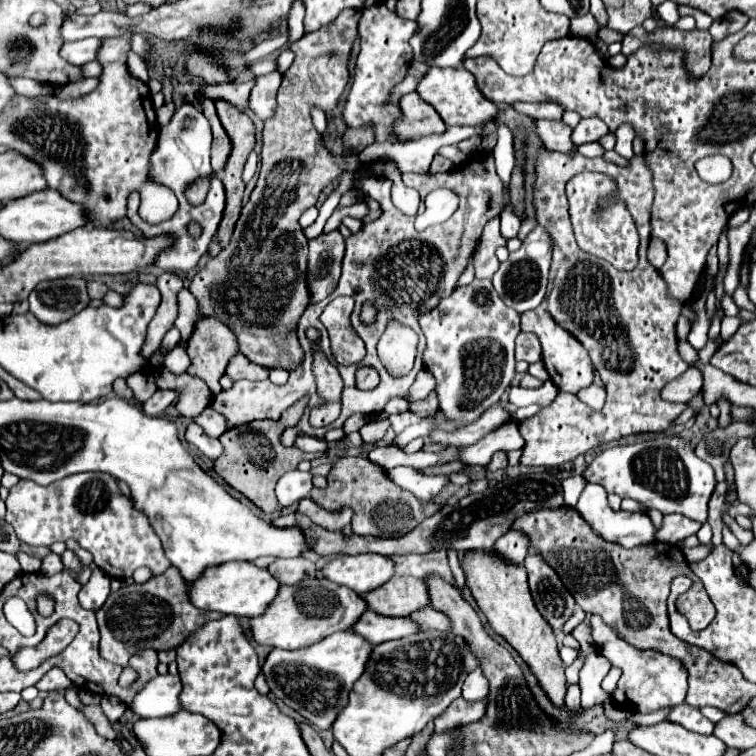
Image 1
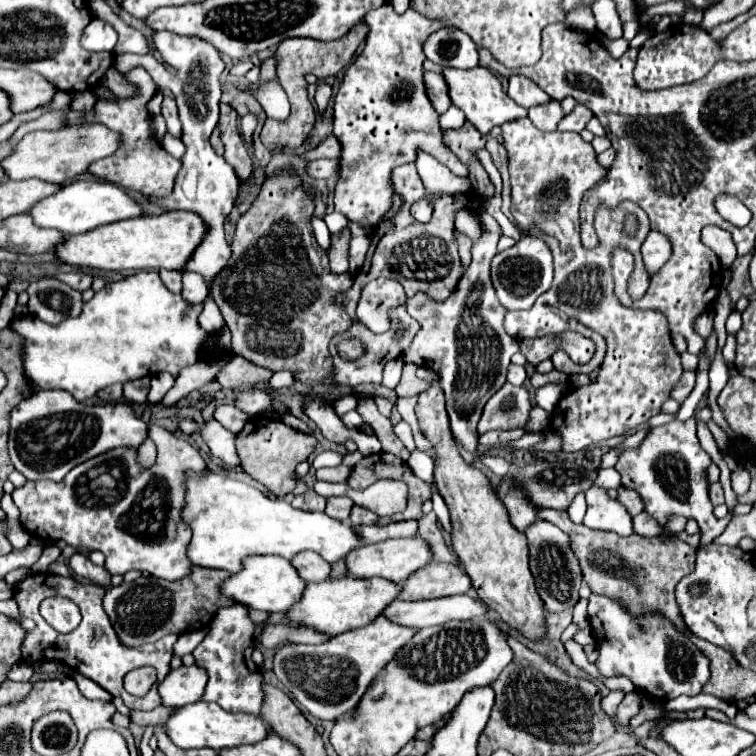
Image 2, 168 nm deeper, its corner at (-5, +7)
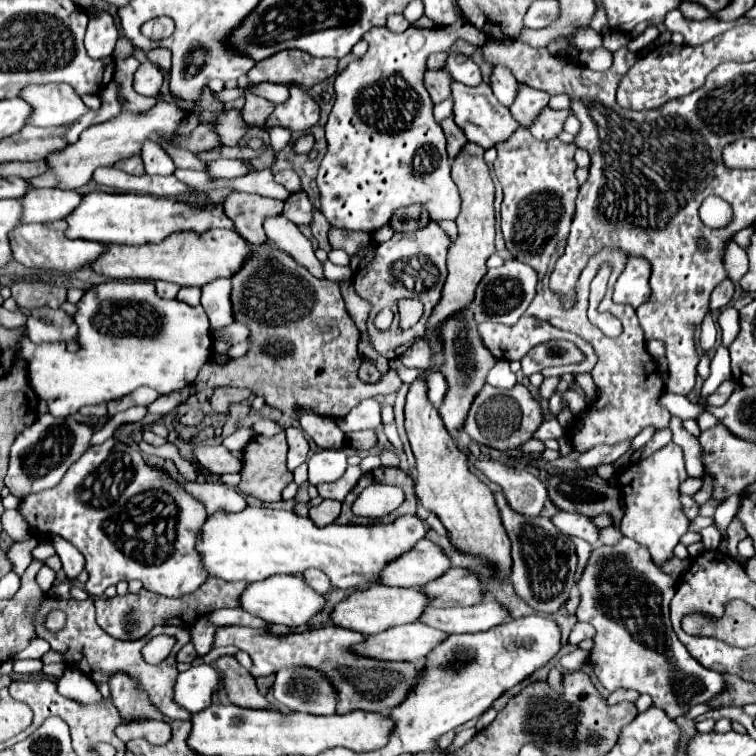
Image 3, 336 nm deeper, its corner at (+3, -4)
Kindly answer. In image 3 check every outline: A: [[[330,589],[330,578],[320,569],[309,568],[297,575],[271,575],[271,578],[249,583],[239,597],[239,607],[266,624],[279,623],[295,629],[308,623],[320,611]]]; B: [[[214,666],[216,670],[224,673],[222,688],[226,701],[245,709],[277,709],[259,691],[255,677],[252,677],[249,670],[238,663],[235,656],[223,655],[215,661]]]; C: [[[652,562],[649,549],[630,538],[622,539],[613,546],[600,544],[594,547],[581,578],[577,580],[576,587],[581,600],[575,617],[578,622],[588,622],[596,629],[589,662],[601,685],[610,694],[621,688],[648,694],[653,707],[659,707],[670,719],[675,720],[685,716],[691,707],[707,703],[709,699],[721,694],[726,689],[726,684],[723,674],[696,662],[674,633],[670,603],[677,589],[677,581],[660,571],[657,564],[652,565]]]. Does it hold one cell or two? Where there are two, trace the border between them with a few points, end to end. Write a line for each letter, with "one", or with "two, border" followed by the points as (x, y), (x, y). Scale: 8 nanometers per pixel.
A: two, border (301, 574), (310, 586), (324, 596)
B: one
C: one

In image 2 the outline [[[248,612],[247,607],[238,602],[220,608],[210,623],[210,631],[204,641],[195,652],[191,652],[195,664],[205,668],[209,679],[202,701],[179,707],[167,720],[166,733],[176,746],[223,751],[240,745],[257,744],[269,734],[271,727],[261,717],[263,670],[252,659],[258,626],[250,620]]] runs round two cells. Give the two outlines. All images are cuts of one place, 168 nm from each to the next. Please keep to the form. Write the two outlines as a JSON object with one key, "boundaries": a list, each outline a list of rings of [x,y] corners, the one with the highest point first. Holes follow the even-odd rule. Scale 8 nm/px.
{"boundaries":[[[[238,602],[220,608],[210,623],[210,631],[204,641],[191,654],[194,655],[195,664],[205,668],[209,676],[202,701],[219,704],[228,712],[245,712],[261,716],[264,698],[263,670],[252,659],[258,626],[250,620],[248,612],[247,607]]],[[[206,701],[179,707],[165,725],[168,737],[176,746],[185,749],[207,747],[217,751],[239,747],[240,745],[257,744],[266,738],[270,729],[271,727],[264,723],[261,716],[245,712],[228,712],[219,704]]]]}

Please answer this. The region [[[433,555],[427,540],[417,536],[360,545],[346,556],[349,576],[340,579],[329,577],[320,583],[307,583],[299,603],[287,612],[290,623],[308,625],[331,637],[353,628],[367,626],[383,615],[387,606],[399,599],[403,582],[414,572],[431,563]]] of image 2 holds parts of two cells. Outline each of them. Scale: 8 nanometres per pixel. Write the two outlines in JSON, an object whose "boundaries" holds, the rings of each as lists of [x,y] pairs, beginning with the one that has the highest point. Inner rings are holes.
{"boundaries":[[[[406,537],[383,540],[383,542],[360,545],[355,551],[348,553],[345,562],[351,576],[355,578],[380,577],[386,580],[405,582],[410,575],[433,561],[431,545],[423,537]]],[[[351,575],[340,579],[329,577],[320,583],[307,583],[299,603],[292,607],[287,616],[291,625],[308,625],[318,632],[334,637],[353,628],[371,624],[378,616],[383,615],[385,608],[395,603],[403,591],[403,583],[385,578],[355,578]]]]}

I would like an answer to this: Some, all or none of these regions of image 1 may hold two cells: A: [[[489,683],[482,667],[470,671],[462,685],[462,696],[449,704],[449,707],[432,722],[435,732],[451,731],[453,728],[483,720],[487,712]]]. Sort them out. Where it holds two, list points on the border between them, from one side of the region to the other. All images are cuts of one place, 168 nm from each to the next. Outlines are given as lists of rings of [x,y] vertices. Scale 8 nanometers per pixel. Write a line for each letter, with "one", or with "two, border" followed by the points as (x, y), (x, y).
A: two, border (461, 696), (466, 700), (476, 700), (487, 696)

